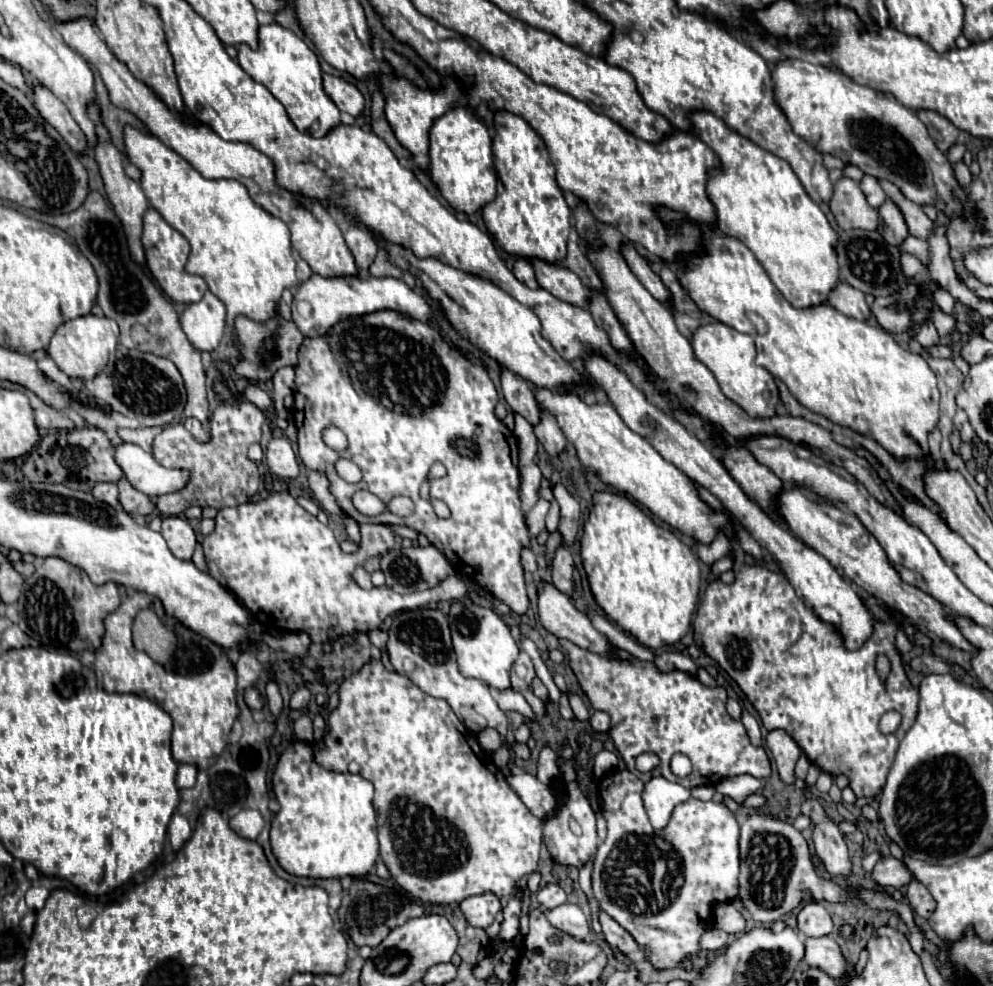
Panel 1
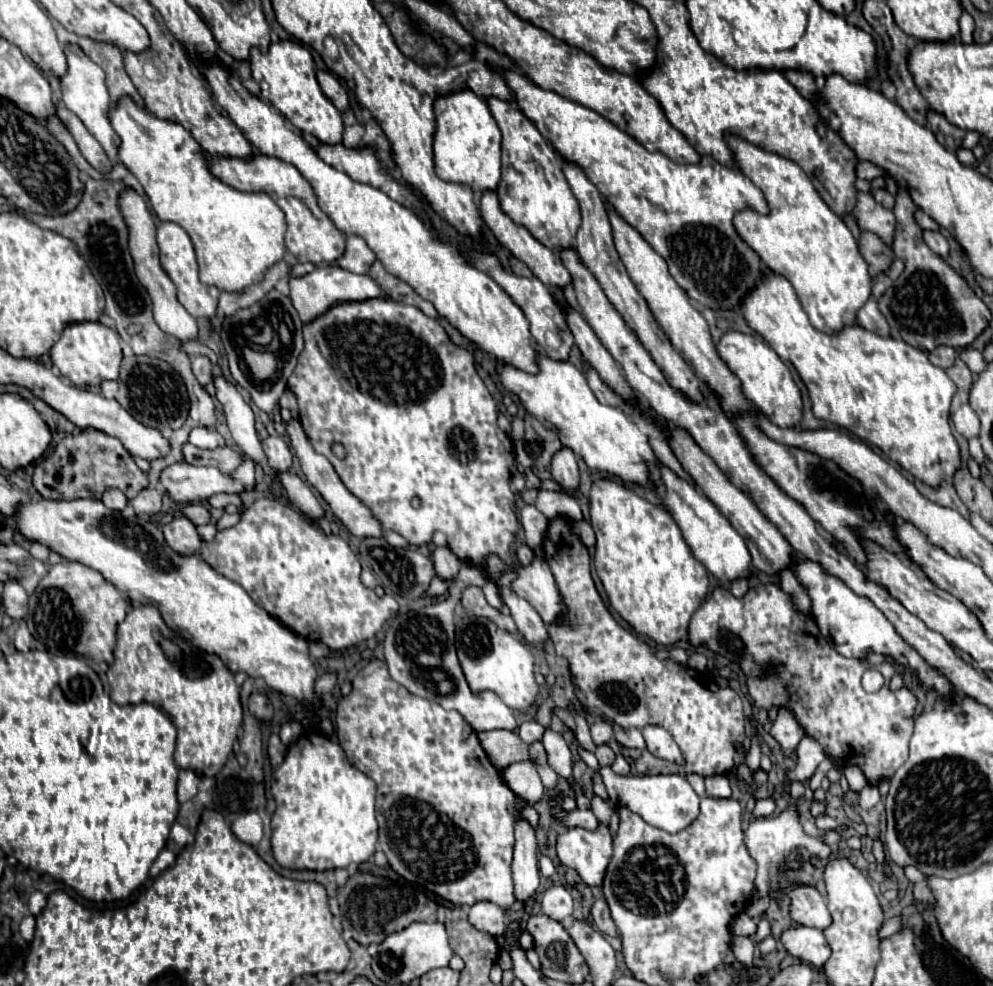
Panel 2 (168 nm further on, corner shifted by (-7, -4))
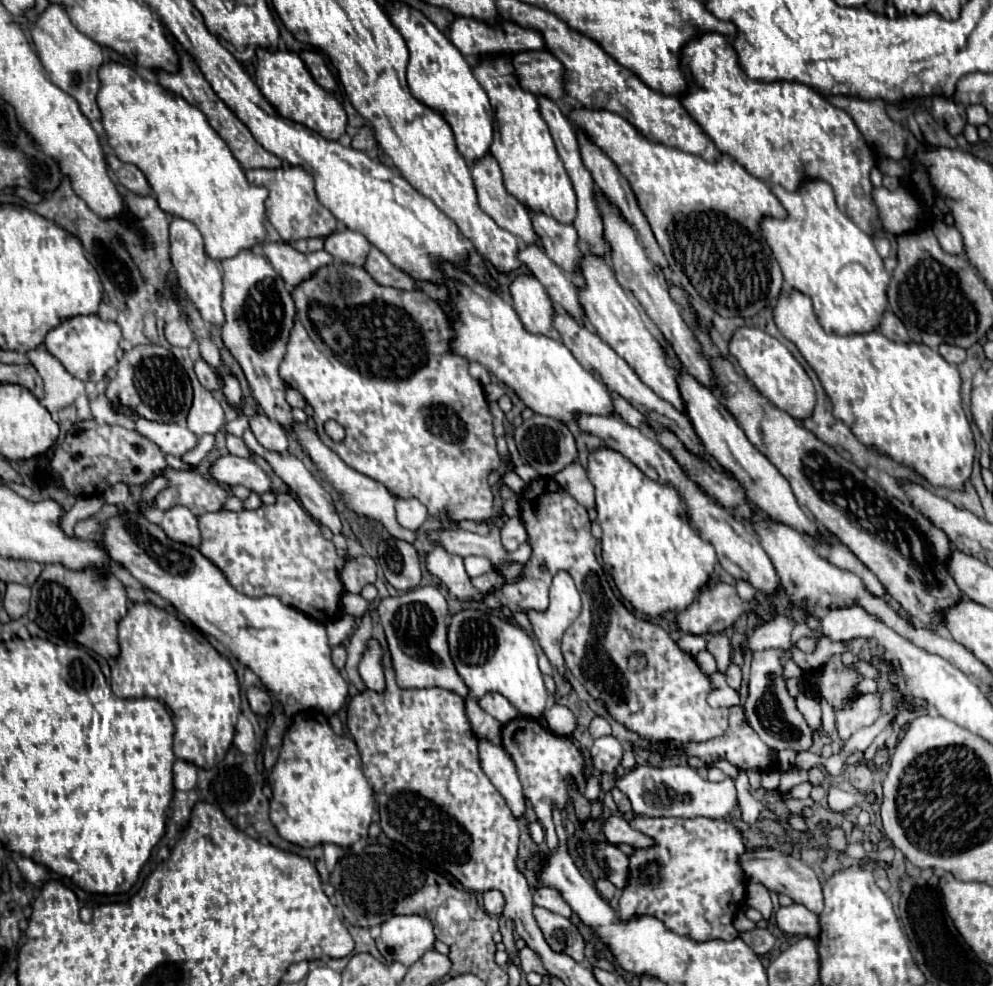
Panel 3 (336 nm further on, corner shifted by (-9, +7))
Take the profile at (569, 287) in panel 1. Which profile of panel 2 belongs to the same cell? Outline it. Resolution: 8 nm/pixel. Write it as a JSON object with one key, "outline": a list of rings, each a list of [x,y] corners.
{"outline":[[[483,193],[481,195],[481,217],[483,221],[489,225],[489,229],[495,233],[495,237],[499,239],[499,243],[503,247],[507,247],[517,259],[521,259],[533,273],[535,277],[545,283],[545,285],[551,285],[551,287],[559,287],[559,289],[565,289],[567,285],[571,285],[571,273],[565,269],[565,265],[561,263],[559,259],[559,253],[553,253],[551,249],[543,247],[537,239],[531,237],[531,233],[519,225],[515,225],[501,209],[499,209],[499,201],[497,201],[497,193]]]}

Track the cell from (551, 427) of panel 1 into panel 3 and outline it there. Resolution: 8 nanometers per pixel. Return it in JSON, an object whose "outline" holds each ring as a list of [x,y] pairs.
{"outline":[[[573,462],[571,466],[563,468],[559,474],[553,474],[553,480],[563,486],[581,506],[593,508],[595,506],[595,488],[587,478],[585,468],[579,462]]]}

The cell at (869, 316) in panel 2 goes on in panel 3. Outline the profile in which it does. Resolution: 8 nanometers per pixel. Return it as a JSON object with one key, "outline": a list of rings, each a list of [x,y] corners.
{"outline":[[[887,310],[883,314],[883,322],[879,326],[879,332],[883,336],[887,336],[889,340],[893,340],[893,342],[913,342],[907,328],[903,326],[903,322],[891,310]]]}

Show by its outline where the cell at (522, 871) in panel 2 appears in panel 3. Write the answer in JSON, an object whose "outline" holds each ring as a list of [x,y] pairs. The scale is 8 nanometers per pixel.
{"outline":[[[477,738],[477,740],[479,740],[477,746],[479,746],[479,760],[483,772],[501,792],[511,812],[517,818],[521,818],[525,814],[525,794],[519,776],[515,774],[515,764],[511,762],[511,756],[503,750],[503,746],[497,746],[485,738]]]}

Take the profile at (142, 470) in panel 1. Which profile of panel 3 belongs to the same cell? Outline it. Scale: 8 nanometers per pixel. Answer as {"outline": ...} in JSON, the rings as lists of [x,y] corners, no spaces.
{"outline":[[[233,454],[221,456],[211,466],[211,474],[221,484],[229,484],[229,486],[243,484],[245,488],[257,494],[271,492],[271,478],[255,462],[247,458],[239,458]]]}

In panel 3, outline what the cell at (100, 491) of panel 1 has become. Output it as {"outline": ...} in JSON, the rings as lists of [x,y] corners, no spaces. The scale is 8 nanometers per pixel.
{"outline":[[[113,484],[113,486],[109,486],[105,492],[103,492],[103,496],[105,496],[105,502],[107,504],[117,504],[117,506],[121,506],[121,504],[125,504],[127,502],[127,498],[129,498],[129,488],[127,488],[127,484]]]}

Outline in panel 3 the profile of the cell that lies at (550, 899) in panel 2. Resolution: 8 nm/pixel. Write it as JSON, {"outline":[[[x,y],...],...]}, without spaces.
{"outline":[[[537,888],[533,892],[533,904],[535,906],[541,906],[541,908],[547,908],[555,914],[561,914],[565,918],[571,918],[571,908],[563,902],[561,894],[557,890],[551,890],[551,888]]]}

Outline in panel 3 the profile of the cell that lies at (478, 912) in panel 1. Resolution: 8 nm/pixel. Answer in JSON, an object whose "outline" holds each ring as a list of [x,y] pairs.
{"outline":[[[487,890],[483,894],[483,906],[491,916],[501,916],[503,906],[505,906],[505,898],[499,890]]]}

